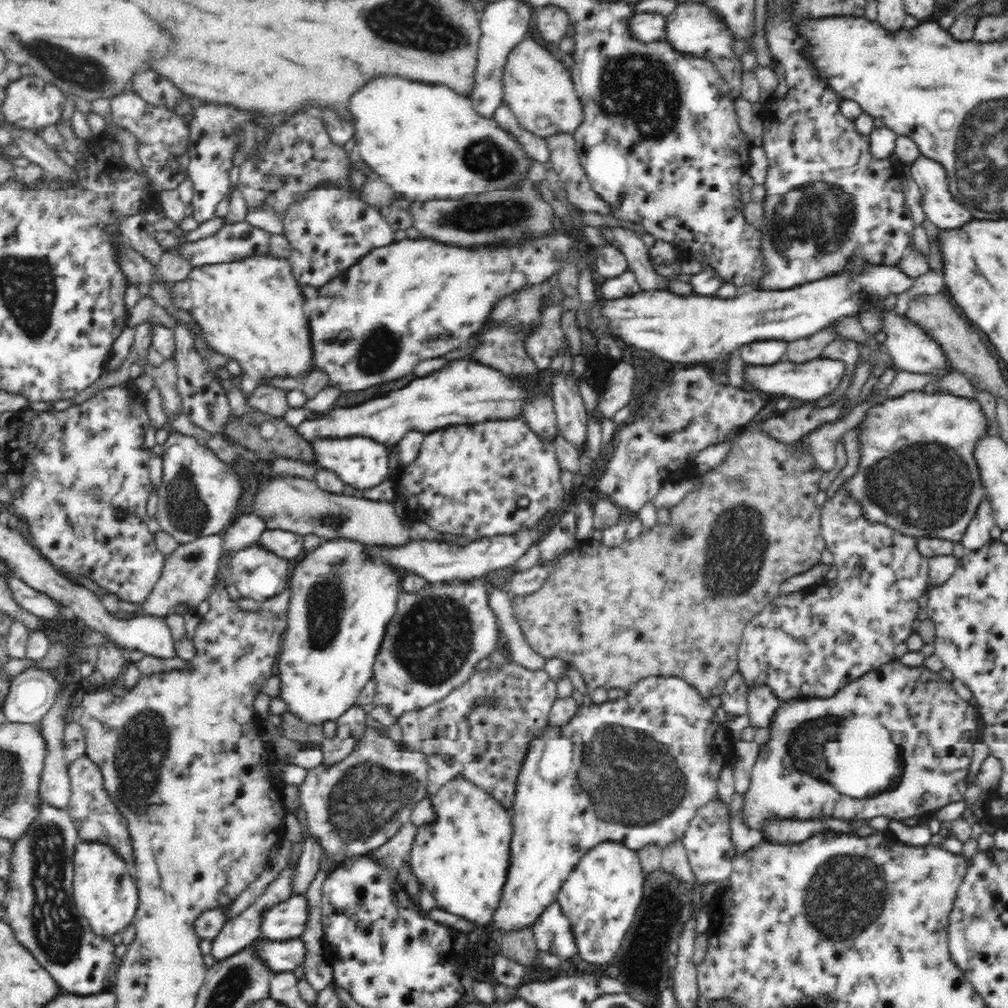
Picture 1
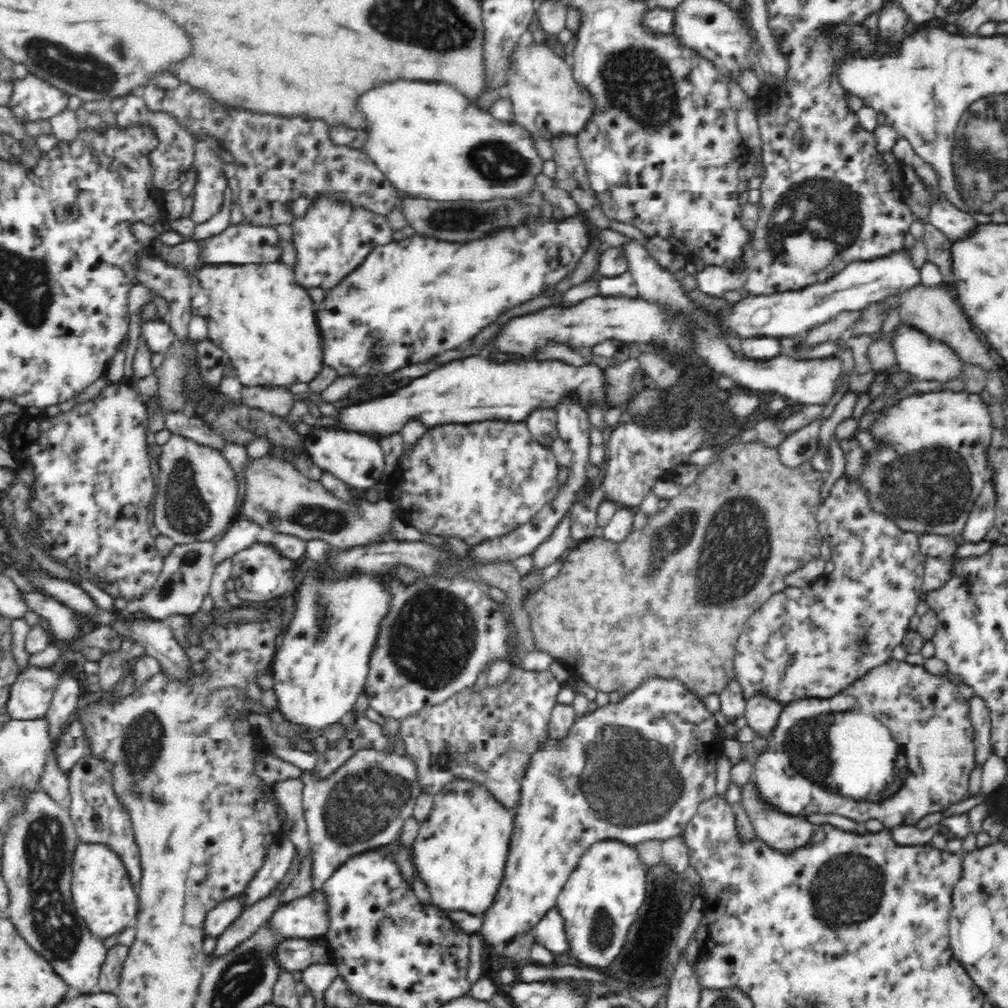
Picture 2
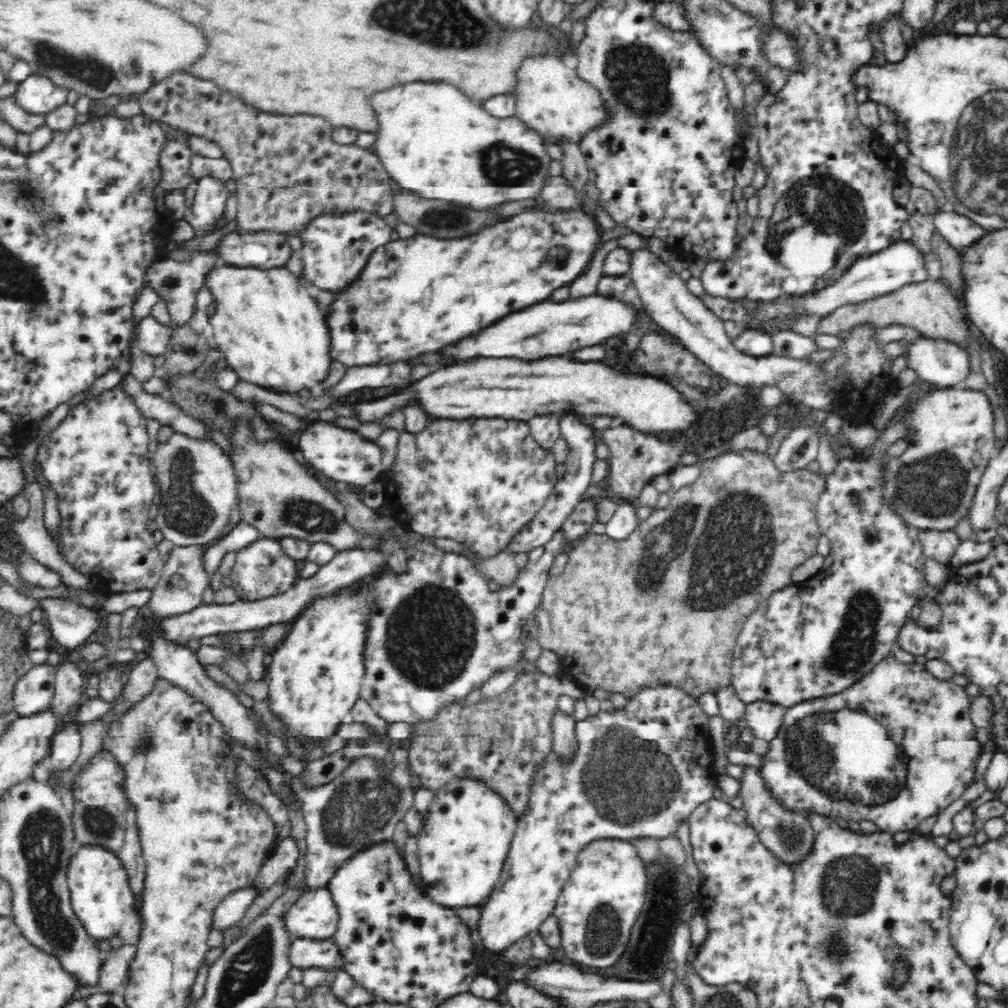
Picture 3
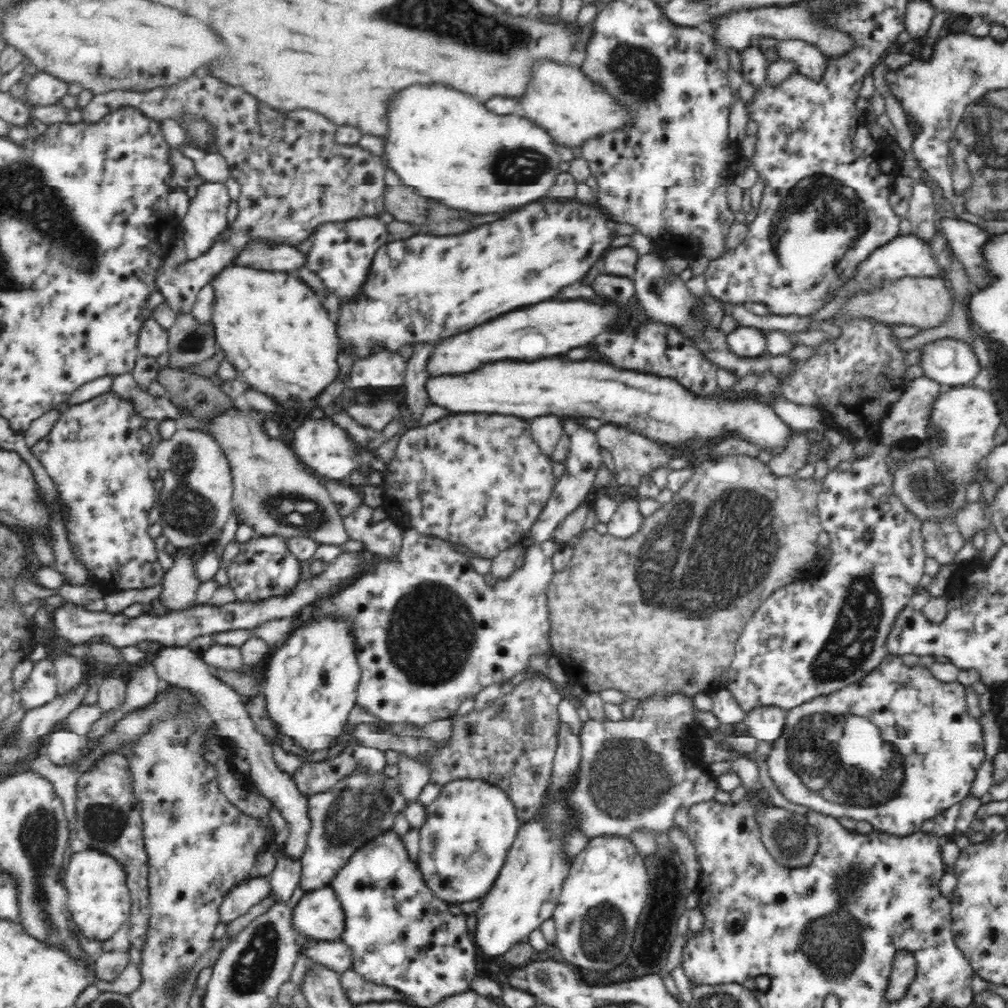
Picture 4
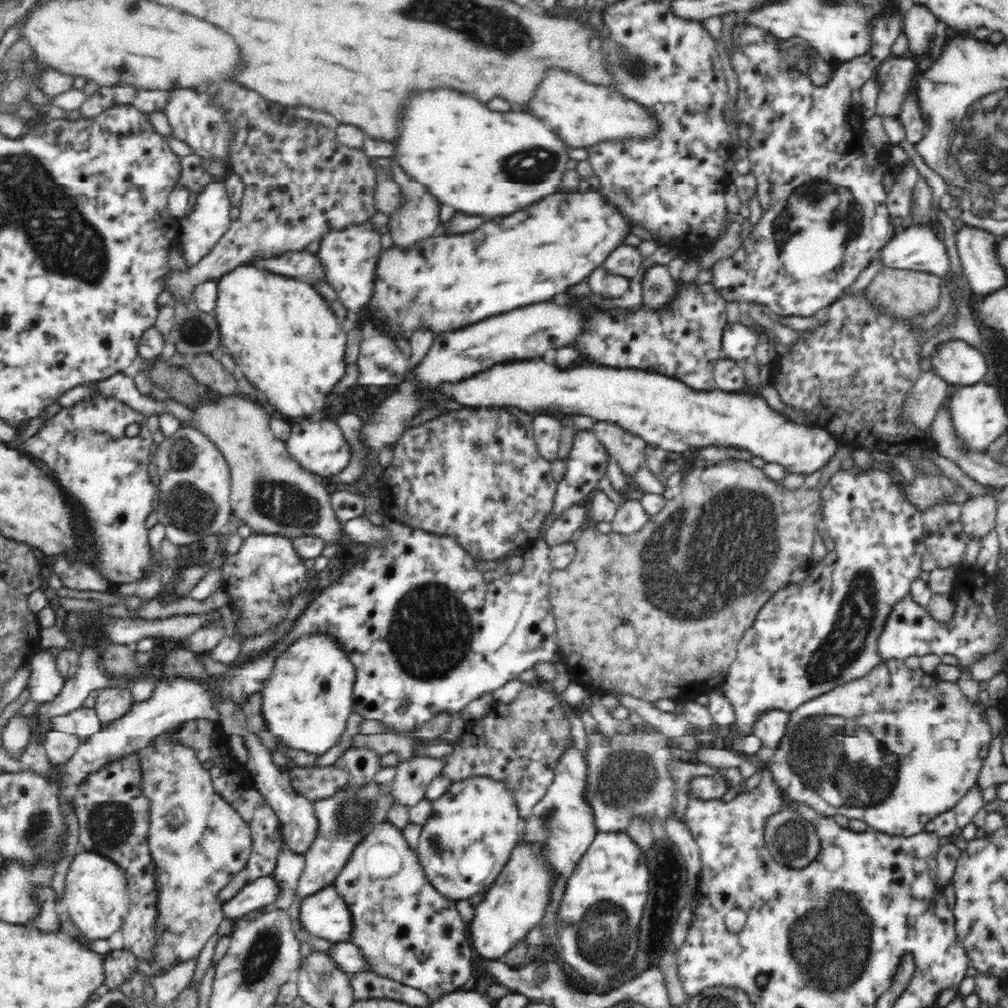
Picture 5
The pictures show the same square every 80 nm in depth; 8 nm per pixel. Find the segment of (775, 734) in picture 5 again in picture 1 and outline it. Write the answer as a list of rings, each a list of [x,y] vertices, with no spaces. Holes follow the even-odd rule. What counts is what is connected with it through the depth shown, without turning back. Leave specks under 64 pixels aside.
[[[760,683],[750,686],[747,712],[750,724],[754,727],[767,728],[776,709],[781,705],[781,701],[768,684]]]

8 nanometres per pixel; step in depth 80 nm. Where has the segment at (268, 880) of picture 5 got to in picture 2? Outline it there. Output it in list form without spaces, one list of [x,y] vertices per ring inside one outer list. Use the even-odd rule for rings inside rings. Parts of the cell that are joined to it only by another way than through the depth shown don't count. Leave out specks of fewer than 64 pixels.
[[[242,896],[229,899],[226,903],[218,904],[212,910],[206,913],[206,918],[202,922],[202,931],[204,938],[217,938],[224,932],[244,909],[242,906]]]

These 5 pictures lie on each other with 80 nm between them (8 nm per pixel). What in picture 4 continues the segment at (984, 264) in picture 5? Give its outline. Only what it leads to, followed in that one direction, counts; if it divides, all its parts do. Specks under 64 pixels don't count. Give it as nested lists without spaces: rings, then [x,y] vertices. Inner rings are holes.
[[[942,217],[938,228],[946,236],[955,257],[964,263],[964,269],[974,283],[974,288],[983,287],[991,278],[983,268],[981,248],[991,235],[982,227],[961,218]]]

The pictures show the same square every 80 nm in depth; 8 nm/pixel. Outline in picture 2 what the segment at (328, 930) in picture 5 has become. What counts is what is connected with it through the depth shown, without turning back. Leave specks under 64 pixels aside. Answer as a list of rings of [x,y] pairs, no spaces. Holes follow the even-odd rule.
[[[322,892],[302,896],[294,900],[290,900],[288,904],[280,905],[267,921],[270,931],[274,937],[282,939],[310,939],[314,936],[325,936],[328,930],[328,916],[325,913],[326,897]]]

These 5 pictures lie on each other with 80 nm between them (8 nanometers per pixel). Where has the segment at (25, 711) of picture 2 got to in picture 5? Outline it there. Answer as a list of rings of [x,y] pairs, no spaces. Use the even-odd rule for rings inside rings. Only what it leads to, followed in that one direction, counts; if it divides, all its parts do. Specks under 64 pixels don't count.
[[[41,649],[38,653],[29,655],[26,662],[31,667],[27,682],[29,700],[41,705],[56,698],[66,680],[62,680],[58,675],[55,654]]]

